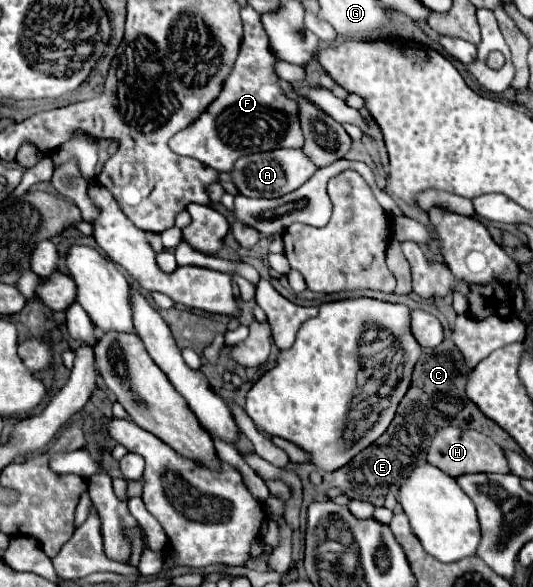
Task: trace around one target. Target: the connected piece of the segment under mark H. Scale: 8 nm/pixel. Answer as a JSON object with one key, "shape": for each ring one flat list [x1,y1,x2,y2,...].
{"shape":[[444,427,432,439,428,449,428,463,442,469,450,477,460,477,466,473,510,473,502,447,498,447,490,437,478,431,460,431,456,427]]}

